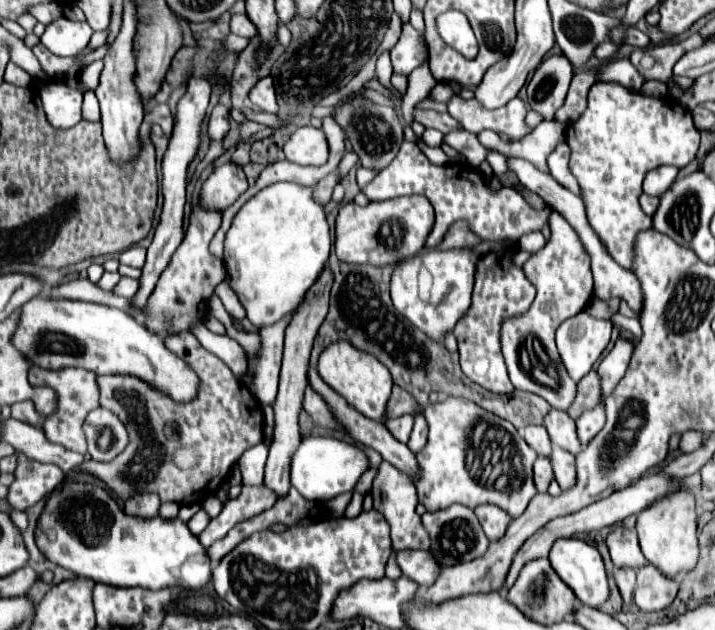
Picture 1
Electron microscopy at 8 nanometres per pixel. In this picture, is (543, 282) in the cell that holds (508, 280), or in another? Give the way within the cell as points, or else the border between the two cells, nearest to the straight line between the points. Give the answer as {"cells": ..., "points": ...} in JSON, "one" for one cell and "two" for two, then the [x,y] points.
{"cells":"two","points":[[505,360],[501,347],[501,327],[506,320],[528,312],[536,297],[536,289],[526,278],[522,268]]}

